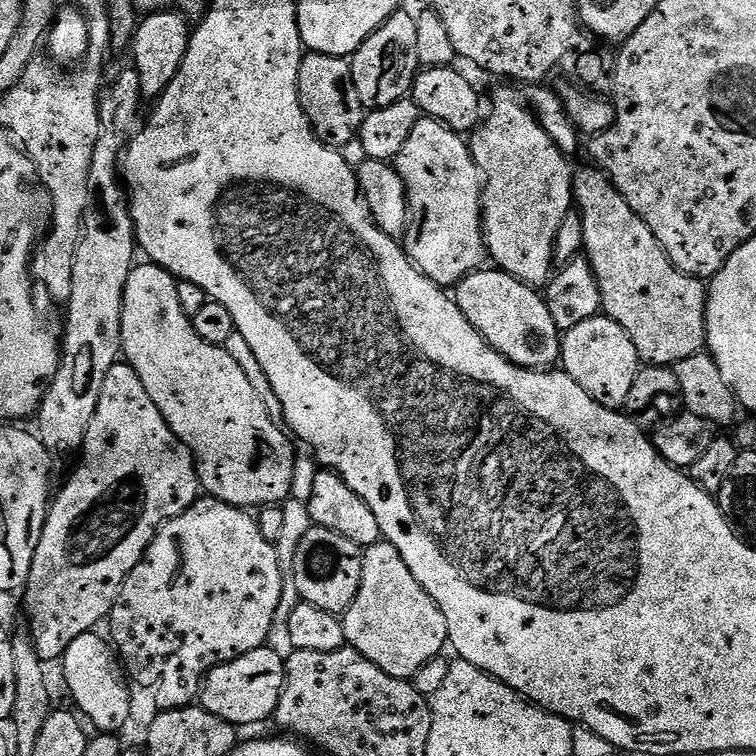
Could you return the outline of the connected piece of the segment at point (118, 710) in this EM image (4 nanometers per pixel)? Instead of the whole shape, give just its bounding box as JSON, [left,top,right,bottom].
[64,631,130,734]

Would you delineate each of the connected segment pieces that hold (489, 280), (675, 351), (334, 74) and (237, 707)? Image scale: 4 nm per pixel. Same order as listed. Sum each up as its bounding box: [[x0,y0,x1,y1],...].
[[454,266,562,370],[574,166,708,366],[298,52,366,150],[199,646,285,726]]

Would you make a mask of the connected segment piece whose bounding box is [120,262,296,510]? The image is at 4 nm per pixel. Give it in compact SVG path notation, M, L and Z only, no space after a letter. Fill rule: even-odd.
M140 262L133 267L130 278L126 278L120 347L123 359L135 370L138 378L142 378L146 394L150 394L162 418L166 418L170 430L174 430L176 437L191 450L203 491L211 499L233 504L235 508L259 510L265 506L283 505L293 495L296 452L292 449L289 433L274 426L250 378L246 378L245 371L227 350L198 338L192 318L178 302L178 281L162 266Z

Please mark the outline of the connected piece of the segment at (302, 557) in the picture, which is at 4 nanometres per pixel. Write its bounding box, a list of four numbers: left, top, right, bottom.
[290,526,364,614]

